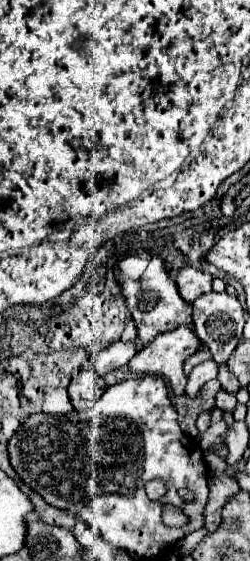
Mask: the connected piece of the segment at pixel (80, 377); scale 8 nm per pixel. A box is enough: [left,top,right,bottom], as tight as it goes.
[69,368,107,410]

